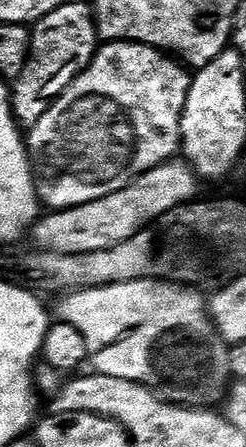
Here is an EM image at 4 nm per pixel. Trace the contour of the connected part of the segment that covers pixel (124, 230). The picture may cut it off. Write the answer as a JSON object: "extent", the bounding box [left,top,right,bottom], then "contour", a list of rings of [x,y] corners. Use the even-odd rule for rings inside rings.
{"extent":[31,157,199,253],"contour":[[[174,157],[169,159],[165,163],[159,164],[155,169],[151,169],[147,173],[143,173],[138,179],[133,183],[127,184],[121,191],[116,191],[111,193],[107,197],[99,197],[99,201],[87,201],[87,205],[79,205],[78,207],[66,207],[64,209],[53,209],[48,213],[49,215],[42,214],[38,218],[37,222],[33,224],[31,228],[31,236],[35,242],[36,250],[38,251],[54,251],[55,253],[97,253],[99,249],[111,249],[111,245],[119,245],[119,241],[127,241],[127,237],[135,237],[135,233],[146,230],[156,219],[161,219],[168,216],[170,213],[177,210],[178,207],[183,207],[187,203],[192,203],[198,198],[197,195],[197,183],[199,184],[199,176],[188,163],[185,162],[184,158]]]}

